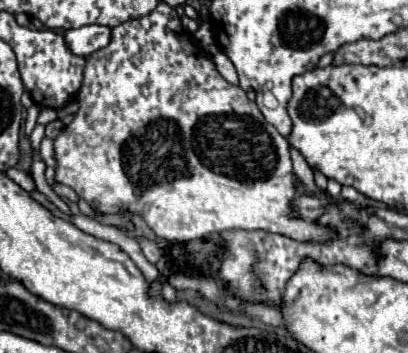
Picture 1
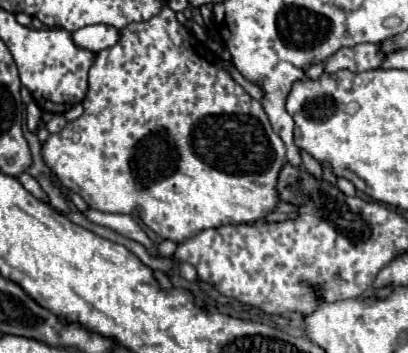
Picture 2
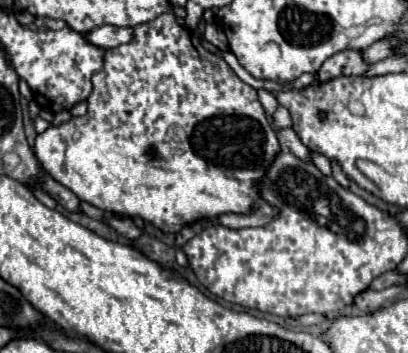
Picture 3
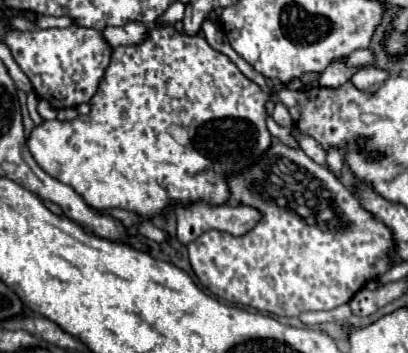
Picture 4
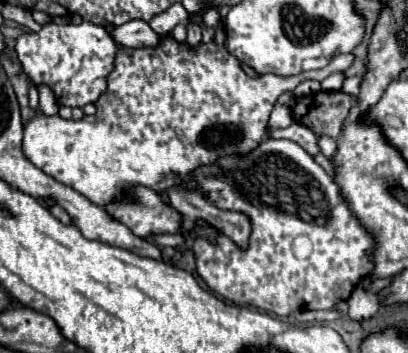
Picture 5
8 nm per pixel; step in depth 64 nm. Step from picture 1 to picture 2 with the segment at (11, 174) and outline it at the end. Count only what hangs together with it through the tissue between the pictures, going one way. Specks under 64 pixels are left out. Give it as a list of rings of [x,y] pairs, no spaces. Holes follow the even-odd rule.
[[[24,172],[24,174],[20,174],[18,176],[18,180],[20,180],[20,184],[30,192],[30,194],[34,194],[38,200],[44,200],[44,202],[48,202],[48,196],[46,196],[46,192],[42,190],[42,186],[28,174],[28,172]]]

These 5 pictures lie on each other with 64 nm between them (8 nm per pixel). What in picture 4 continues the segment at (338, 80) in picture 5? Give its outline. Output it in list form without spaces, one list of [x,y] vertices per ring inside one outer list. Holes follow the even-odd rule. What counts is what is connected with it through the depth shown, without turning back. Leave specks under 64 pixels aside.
[[[334,60],[334,62],[322,72],[320,86],[324,86],[324,88],[338,88],[338,86],[346,84],[356,70],[358,70],[358,68],[348,68],[348,66],[344,66],[340,60]]]

